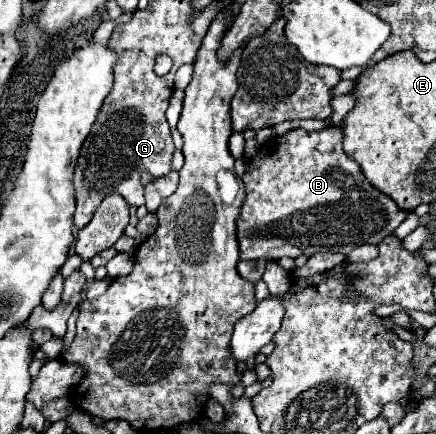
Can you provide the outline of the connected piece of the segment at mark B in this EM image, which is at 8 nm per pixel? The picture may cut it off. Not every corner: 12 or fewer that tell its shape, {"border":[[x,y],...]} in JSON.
{"border":[[337,126],[249,160],[241,260],[379,244],[409,214]]}

